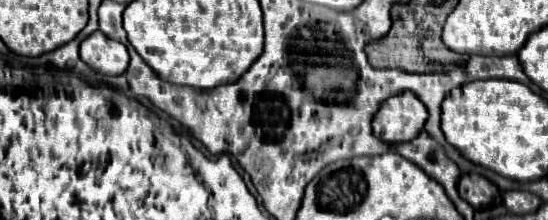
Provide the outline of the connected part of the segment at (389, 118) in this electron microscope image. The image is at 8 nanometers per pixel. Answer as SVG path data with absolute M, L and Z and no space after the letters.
M402 92L388 98L374 116L374 136L388 142L408 142L420 134L428 120L428 108L414 92Z

